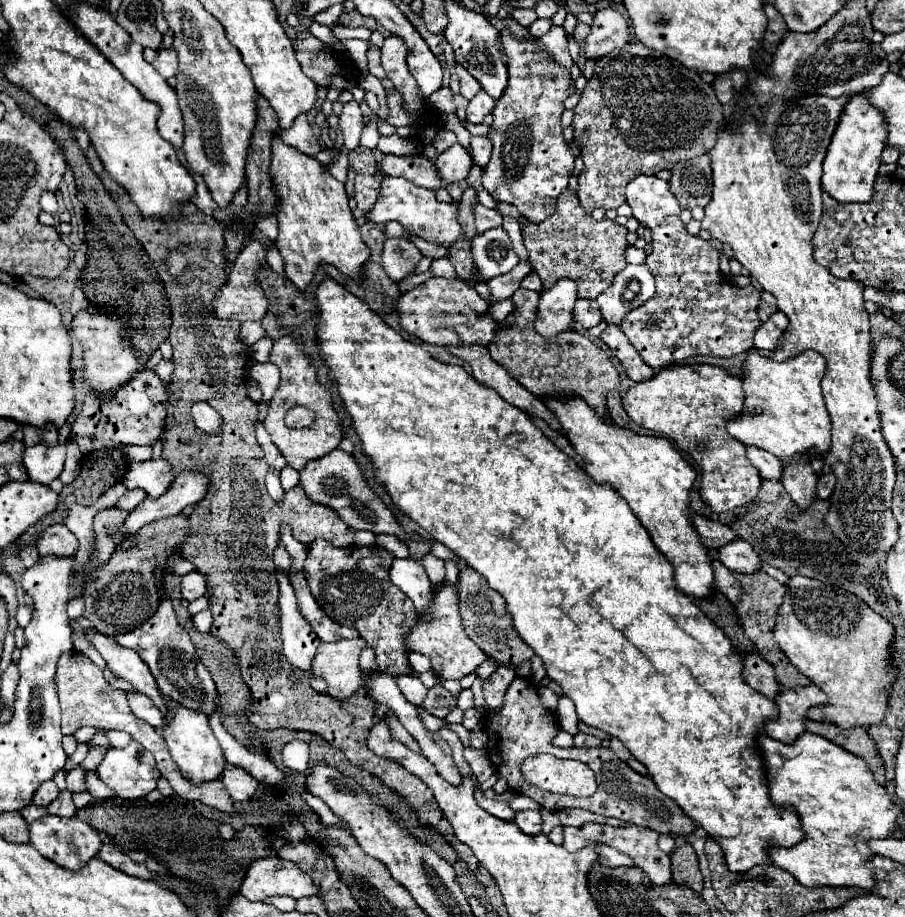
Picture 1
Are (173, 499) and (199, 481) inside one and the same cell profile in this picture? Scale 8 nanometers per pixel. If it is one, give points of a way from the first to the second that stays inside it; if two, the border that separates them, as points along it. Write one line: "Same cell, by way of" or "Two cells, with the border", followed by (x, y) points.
Same cell, by way of (178, 493)

